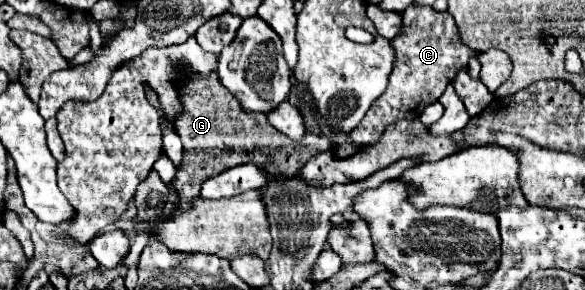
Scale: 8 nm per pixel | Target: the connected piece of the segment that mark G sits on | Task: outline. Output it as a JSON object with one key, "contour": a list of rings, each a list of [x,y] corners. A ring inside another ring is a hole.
{"contour":[[[216,73],[200,77],[200,85],[188,85],[184,79],[178,81],[178,95],[184,111],[178,113],[174,125],[184,143],[184,157],[176,177],[212,177],[240,163],[254,163],[258,167],[266,165],[270,173],[292,175],[298,173],[308,159],[318,155],[318,151],[312,151],[302,143],[294,143],[290,137],[282,141],[278,131],[266,121],[264,113],[246,113],[242,105],[238,105],[238,99],[220,85]]]}

